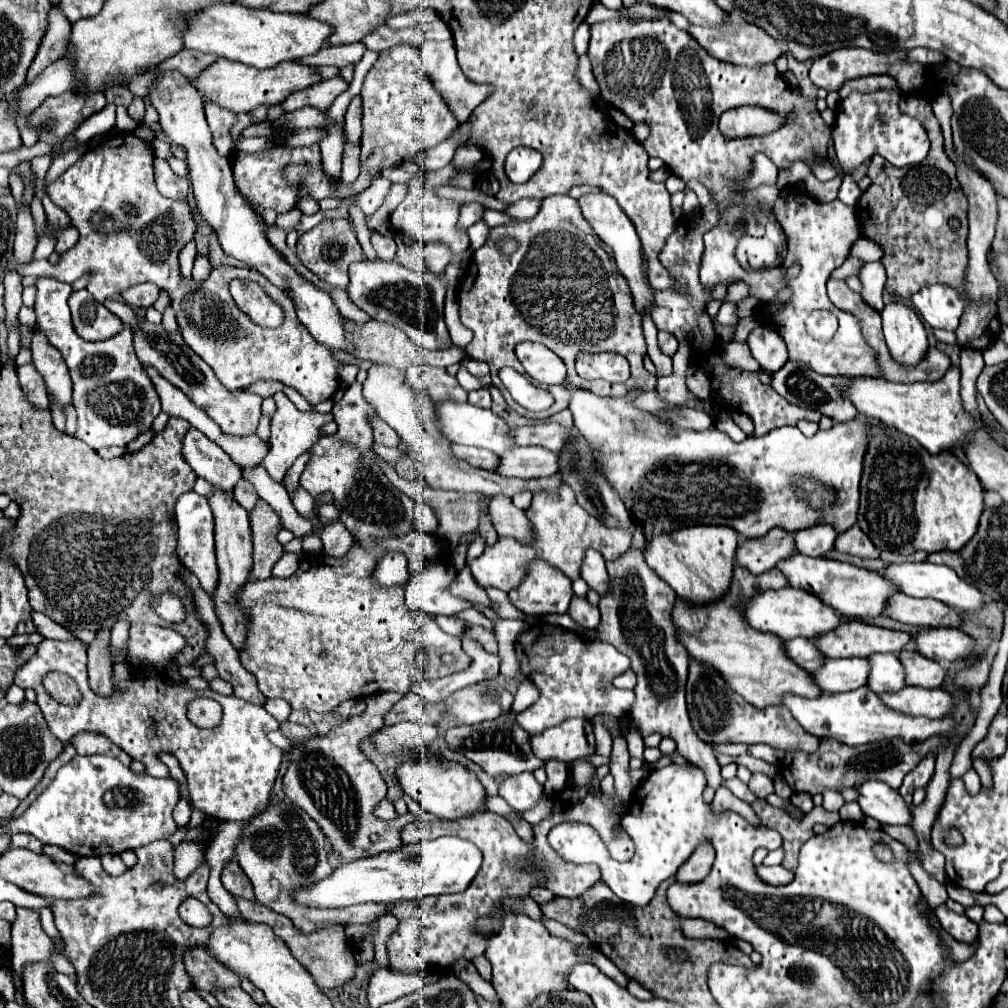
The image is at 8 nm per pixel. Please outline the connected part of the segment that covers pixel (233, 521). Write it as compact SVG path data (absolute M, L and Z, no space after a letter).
M190 427L183 440L182 453L186 462L194 469L194 473L214 485L214 491L206 499L214 511L216 533L252 533L250 521L248 521L248 511L242 505L238 505L238 501L234 499L234 485L242 477L240 469L230 461L230 457L222 451L222 447L218 447L214 441L210 441L196 427Z

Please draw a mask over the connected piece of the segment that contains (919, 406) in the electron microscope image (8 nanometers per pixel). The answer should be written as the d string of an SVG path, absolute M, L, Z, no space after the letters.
M956 365L934 383L894 383L878 377L846 377L848 385L840 387L840 393L848 397L858 413L874 417L888 427L896 427L900 433L916 439L932 455L966 443L968 435L976 429L970 415L964 413L960 401L960 371Z

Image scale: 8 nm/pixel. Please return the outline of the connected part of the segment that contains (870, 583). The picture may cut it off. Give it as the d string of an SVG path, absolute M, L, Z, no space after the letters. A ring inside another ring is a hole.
M794 553L790 559L782 559L776 567L784 573L790 587L814 593L818 599L822 599L822 603L830 605L842 617L876 617L882 613L888 597L896 591L894 585L882 579L882 575L878 575L876 571L860 569L850 563L826 557L808 557L802 553Z

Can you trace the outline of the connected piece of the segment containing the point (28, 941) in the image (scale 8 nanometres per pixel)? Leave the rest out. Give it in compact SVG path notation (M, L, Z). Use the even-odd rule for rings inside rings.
M16 909L16 921L12 925L12 967L22 983L22 973L28 963L50 961L58 973L76 979L75 968L64 957L54 955L52 939L40 927L40 915L34 909Z

